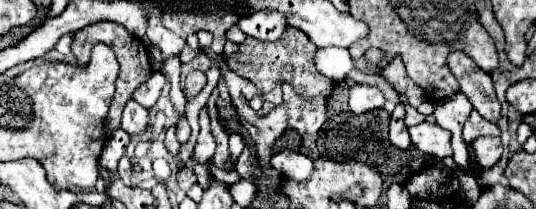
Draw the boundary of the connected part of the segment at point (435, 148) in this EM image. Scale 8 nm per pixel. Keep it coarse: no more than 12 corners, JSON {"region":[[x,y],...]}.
{"region":[[424,121],[410,127],[412,143],[422,153],[452,157],[450,133]]}

